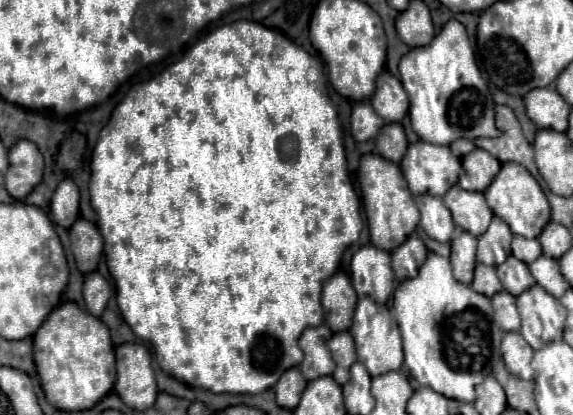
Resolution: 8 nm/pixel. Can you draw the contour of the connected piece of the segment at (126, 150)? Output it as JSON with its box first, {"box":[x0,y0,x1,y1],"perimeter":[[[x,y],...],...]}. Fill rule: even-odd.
{"box":[88,20,363,394],"perimeter":[[[236,20],[210,31],[192,44],[176,64],[126,92],[98,134],[90,160],[88,190],[104,238],[106,264],[116,284],[116,302],[126,324],[138,338],[154,346],[156,360],[166,374],[216,394],[260,394],[272,388],[284,370],[302,362],[298,338],[302,330],[322,324],[322,286],[337,271],[344,250],[359,239],[363,226],[361,203],[348,172],[338,114],[326,88],[324,64],[282,32],[250,20]],[[288,136],[298,140],[298,150],[284,158],[278,144]]]}

